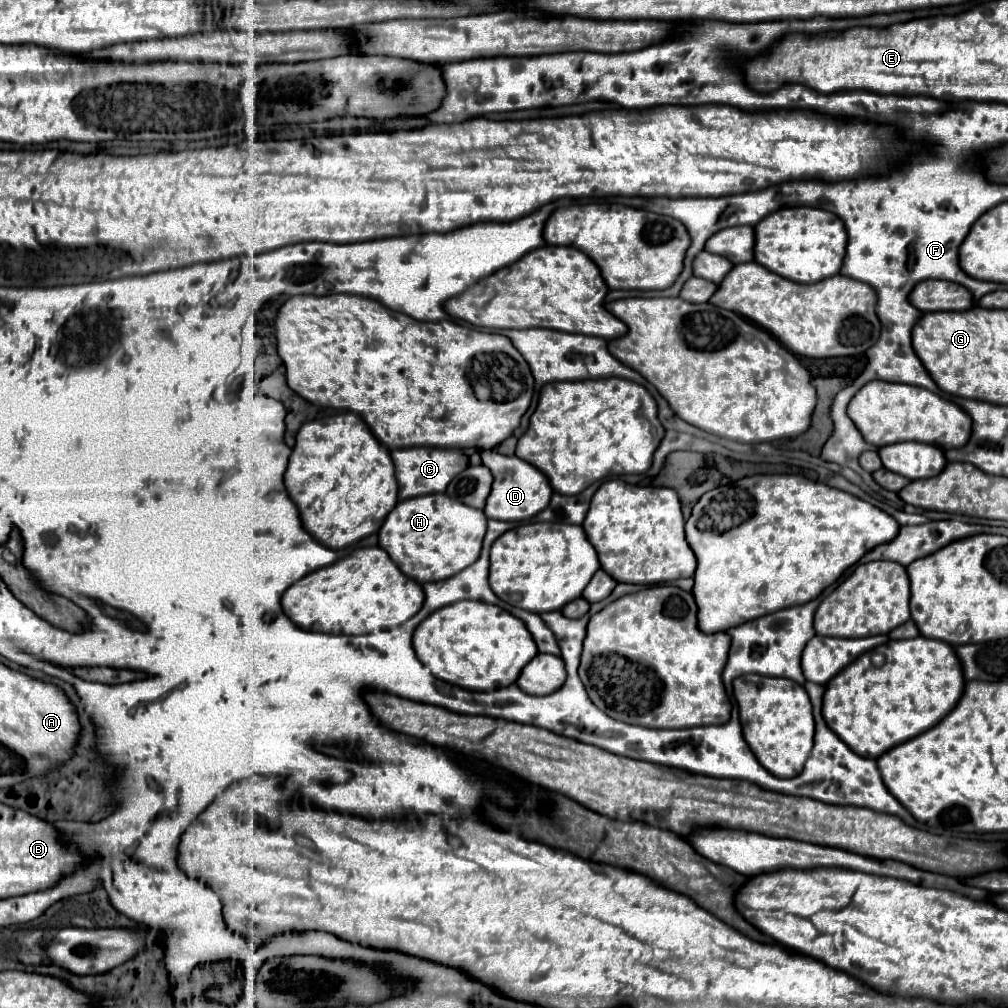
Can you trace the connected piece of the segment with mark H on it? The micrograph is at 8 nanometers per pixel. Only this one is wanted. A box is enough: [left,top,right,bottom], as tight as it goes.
[379,493,487,583]

